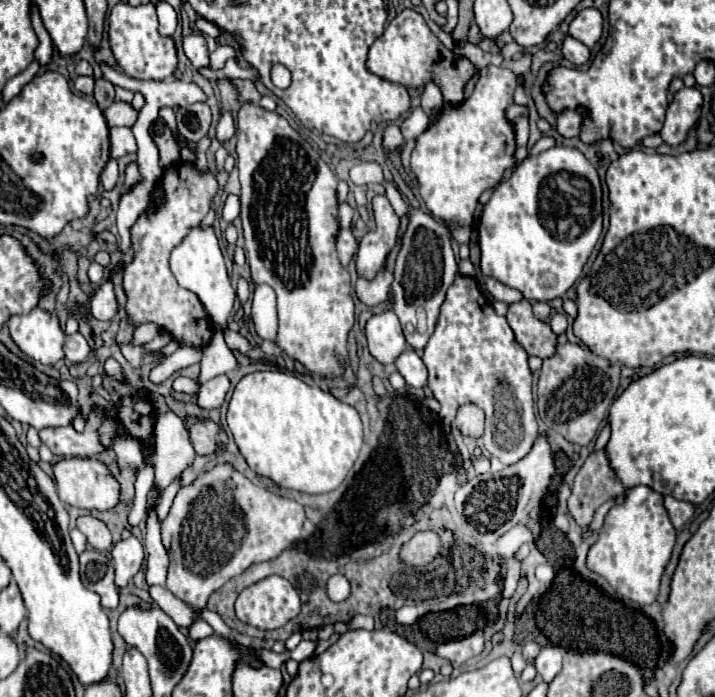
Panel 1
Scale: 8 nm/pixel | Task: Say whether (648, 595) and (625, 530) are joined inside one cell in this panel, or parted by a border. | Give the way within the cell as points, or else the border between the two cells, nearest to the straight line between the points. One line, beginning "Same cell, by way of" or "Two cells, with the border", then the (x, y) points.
Same cell, by way of (644, 595), (633, 556)

